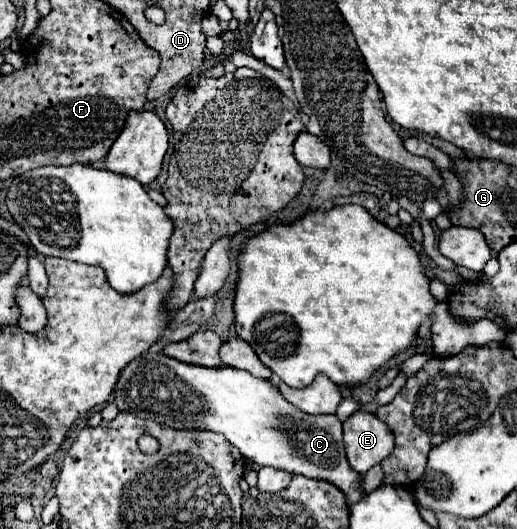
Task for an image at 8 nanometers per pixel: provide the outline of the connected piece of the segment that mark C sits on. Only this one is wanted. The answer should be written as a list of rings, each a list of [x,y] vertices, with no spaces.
[[[171,357],[157,359],[157,365],[151,361],[149,367],[141,359],[135,359],[119,375],[115,403],[121,411],[131,411],[137,417],[155,419],[175,429],[207,429],[221,433],[245,459],[259,467],[275,467],[307,479],[329,481],[343,491],[349,505],[361,501],[365,495],[363,475],[355,473],[347,463],[337,415],[307,415],[285,401],[275,385],[247,371],[231,367],[203,369],[183,365]]]

